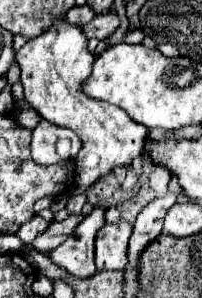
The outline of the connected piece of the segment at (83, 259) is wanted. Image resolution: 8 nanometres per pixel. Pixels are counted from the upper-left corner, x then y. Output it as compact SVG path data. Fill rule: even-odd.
M97 206L75 228L75 234L71 234L71 238L67 238L67 242L57 246L49 254L49 258L57 266L65 268L69 274L73 274L77 278L93 276L97 272L97 268L95 268L95 238L103 224L105 224L105 208Z

